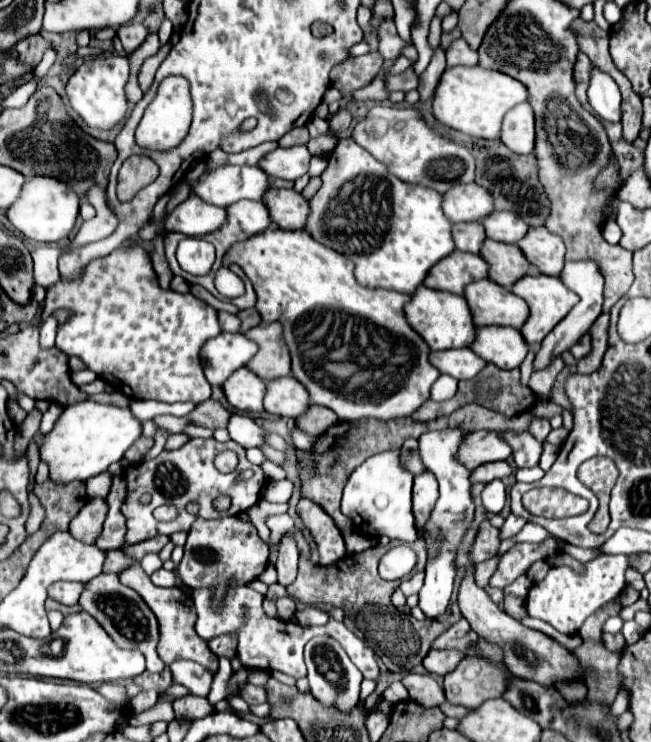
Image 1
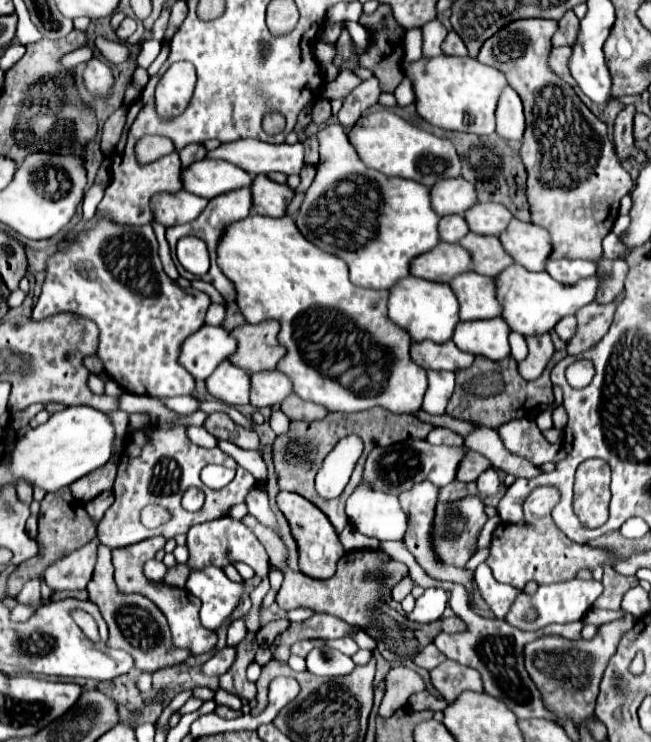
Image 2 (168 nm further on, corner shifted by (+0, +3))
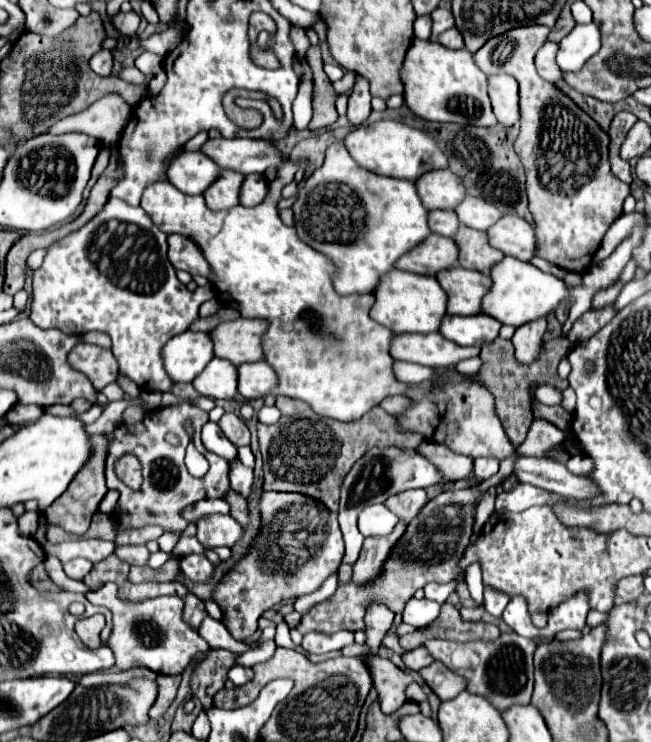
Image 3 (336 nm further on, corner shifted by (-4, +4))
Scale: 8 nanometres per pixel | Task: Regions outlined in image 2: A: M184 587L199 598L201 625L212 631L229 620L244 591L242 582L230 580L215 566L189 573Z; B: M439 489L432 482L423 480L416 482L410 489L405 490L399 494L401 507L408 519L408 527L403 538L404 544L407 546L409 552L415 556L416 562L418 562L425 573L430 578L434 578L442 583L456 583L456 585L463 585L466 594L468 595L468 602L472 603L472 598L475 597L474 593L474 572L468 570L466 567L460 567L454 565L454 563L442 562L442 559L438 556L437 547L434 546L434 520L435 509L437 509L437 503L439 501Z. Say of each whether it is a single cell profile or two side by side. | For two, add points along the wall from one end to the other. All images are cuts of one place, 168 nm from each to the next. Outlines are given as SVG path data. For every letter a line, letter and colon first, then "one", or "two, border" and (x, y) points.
A: one
B: one

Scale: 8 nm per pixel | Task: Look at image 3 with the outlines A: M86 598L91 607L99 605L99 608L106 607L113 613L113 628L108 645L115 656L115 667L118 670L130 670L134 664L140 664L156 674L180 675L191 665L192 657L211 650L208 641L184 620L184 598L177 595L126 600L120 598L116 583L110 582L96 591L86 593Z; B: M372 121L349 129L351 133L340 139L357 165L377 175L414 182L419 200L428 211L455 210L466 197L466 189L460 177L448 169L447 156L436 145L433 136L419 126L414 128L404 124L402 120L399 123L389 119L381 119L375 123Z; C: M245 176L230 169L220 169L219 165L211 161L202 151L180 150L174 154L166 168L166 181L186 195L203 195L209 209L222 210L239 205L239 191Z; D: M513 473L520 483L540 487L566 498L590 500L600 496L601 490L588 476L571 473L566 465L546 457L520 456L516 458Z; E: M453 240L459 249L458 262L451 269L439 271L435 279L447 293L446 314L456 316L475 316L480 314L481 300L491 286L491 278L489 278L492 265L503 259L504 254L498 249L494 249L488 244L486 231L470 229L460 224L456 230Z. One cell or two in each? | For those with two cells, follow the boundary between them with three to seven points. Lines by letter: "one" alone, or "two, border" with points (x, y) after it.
A: one
B: two, border (447, 168), (427, 171), (414, 182)
C: two, border (222, 170), (212, 182), (202, 194)
D: one
E: two, border (457, 265), (473, 270), (488, 274)

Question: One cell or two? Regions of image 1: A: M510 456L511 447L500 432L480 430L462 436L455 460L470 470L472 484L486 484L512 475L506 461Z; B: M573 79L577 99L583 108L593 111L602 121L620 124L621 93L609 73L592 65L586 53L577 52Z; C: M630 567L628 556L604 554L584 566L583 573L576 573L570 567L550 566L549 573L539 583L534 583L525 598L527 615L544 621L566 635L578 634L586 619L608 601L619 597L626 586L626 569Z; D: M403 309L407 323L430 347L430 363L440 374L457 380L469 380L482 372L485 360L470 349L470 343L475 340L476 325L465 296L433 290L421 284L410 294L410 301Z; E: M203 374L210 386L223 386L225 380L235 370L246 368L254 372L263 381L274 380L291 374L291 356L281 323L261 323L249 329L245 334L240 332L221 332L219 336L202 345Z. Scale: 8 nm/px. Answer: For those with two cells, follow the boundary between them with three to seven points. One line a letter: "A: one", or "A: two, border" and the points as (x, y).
A: two, border (505, 460), (493, 460), (479, 464), (472, 472)
B: two, border (592, 65), (589, 69), (589, 80), (586, 89), (586, 97), (592, 110)
C: one
D: two, border (469, 348), (456, 347), (430, 351)
E: two, border (244, 336), (257, 346), (257, 351), (244, 365), (245, 367)

